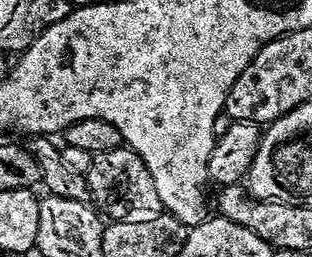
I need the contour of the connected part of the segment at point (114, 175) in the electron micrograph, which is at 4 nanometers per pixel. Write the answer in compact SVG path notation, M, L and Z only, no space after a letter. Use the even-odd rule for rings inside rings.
M123 146L116 150L94 153L92 166L85 177L89 197L92 200L94 198L97 211L111 221L152 222L152 218L164 215L156 182L152 182L152 174L148 174L148 166L144 166L140 154L131 148Z

